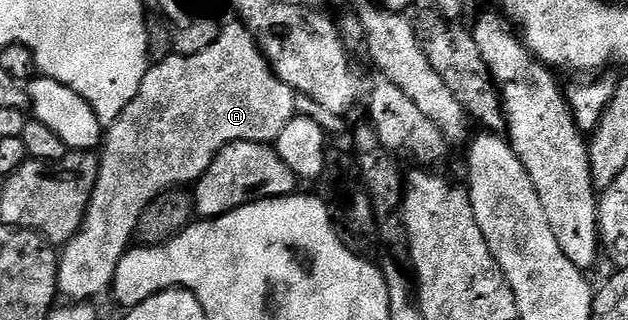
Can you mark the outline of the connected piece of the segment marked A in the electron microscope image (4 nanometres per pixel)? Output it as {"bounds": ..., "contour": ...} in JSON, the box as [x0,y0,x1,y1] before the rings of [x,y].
{"bounds":[57,21,298,304],"contour":[[[232,21],[221,26],[219,36],[215,40],[215,44],[211,44],[211,48],[203,48],[203,52],[195,52],[194,54],[172,53],[167,58],[154,61],[150,65],[149,71],[143,76],[143,84],[139,88],[139,92],[135,92],[135,100],[131,100],[131,104],[127,104],[127,108],[123,108],[123,112],[119,112],[117,119],[107,128],[107,133],[103,138],[103,145],[99,150],[97,183],[93,189],[92,196],[89,198],[89,207],[85,210],[85,219],[81,222],[81,227],[77,230],[75,237],[70,242],[64,243],[63,249],[59,254],[57,292],[62,299],[67,298],[65,300],[73,304],[88,303],[90,300],[95,300],[93,298],[99,297],[104,290],[106,293],[112,287],[113,277],[119,268],[119,260],[125,255],[125,251],[130,249],[131,243],[134,241],[137,225],[139,224],[139,216],[160,194],[165,193],[166,190],[185,188],[190,184],[196,183],[197,179],[203,176],[203,172],[207,172],[207,168],[211,168],[211,160],[215,160],[215,156],[227,144],[232,142],[276,143],[279,132],[283,132],[283,128],[287,128],[287,124],[298,113],[298,95],[290,86],[283,84],[283,80],[279,80],[277,73],[269,67],[269,61],[265,59],[261,46],[257,43],[257,39],[253,37],[250,30],[241,21]]]}

